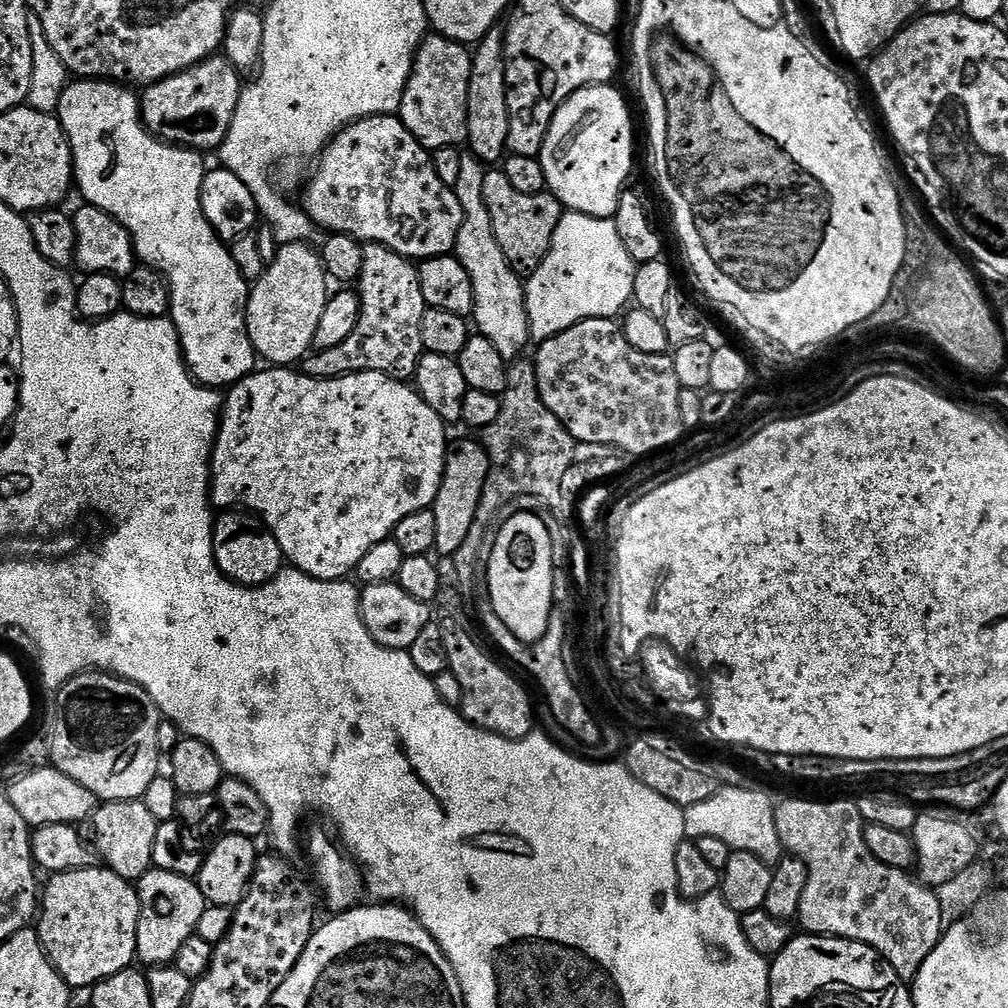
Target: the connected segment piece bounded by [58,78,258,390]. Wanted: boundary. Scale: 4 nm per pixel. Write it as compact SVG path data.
M76 78L68 85L68 89L62 94L62 102L58 109L60 125L68 139L68 145L72 151L72 174L75 187L80 187L80 192L84 195L85 205L102 210L110 214L121 224L130 234L132 246L136 250L137 257L147 267L156 269L164 275L168 282L168 293L172 295L172 306L170 309L170 323L176 328L176 333L180 335L180 350L184 354L184 362L188 366L189 372L199 383L217 390L227 389L229 386L237 384L239 380L245 380L250 374L250 370L255 369L258 364L256 347L252 344L252 339L248 333L248 294L250 291L249 281L238 270L234 262L229 245L217 236L216 231L210 226L210 222L204 217L202 202L200 201L200 191L206 165L199 151L182 148L174 144L166 144L149 132L148 127L140 118L140 101L137 93L131 87L117 84L111 80L86 80Z

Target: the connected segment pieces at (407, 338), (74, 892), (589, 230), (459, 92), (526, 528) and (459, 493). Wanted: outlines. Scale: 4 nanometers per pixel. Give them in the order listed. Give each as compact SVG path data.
M371 242L365 243L362 250L362 274L358 281L358 295L360 313L358 314L358 324L354 326L354 334L350 334L350 338L346 338L346 342L334 346L334 350L313 351L303 361L304 375L313 376L316 380L337 380L339 376L349 376L355 372L377 372L386 374L395 380L411 381L418 370L418 362L425 354L422 342L422 318L426 305L422 298L422 286L417 265L409 257L398 254L386 246Z
M103 866L57 872L49 880L52 881L42 888L38 931L45 954L68 987L88 990L99 980L133 967L137 959L136 931L140 917L136 888Z
M565 211L546 258L526 280L529 337L536 342L549 340L583 320L619 317L632 300L637 267L626 246L622 246L615 219L599 220L581 212Z
M439 34L424 37L416 51L416 61L412 63L412 73L406 82L398 113L406 130L418 138L423 148L455 148L465 143L471 69L472 52L465 45Z
M516 510L505 522L492 544L492 557L488 560L488 597L502 622L519 638L523 644L535 644L549 635L548 623L552 617L552 599L554 598L554 562L550 546L550 530L533 512Z
M460 440L451 445L448 455L444 457L444 477L442 486L436 495L436 503L432 505L436 528L437 553L450 558L466 542L466 534L470 534L470 526L474 523L474 514L478 510L478 502L482 498L482 490L488 477L488 455L483 443L472 440Z

